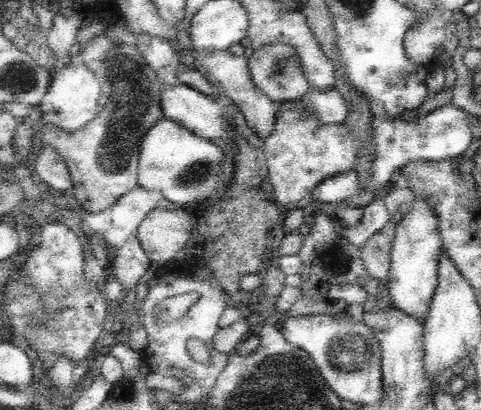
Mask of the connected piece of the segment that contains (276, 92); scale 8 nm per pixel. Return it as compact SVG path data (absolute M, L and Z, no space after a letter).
M275 43L275 45L265 45L261 49L255 49L248 59L248 69L255 87L276 103L298 101L310 88L305 80L297 50L285 43Z

